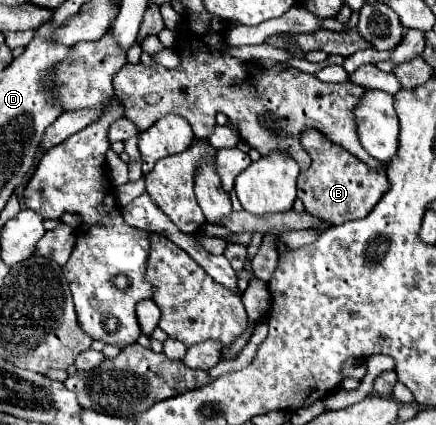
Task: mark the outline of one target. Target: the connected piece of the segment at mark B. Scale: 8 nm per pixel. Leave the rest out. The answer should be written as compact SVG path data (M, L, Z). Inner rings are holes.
M304 131L302 145L312 157L312 167L308 171L302 171L298 177L298 197L312 217L318 217L332 225L366 217L380 201L380 197L388 191L390 183L384 169L370 169L368 165L358 161L358 157L350 155L346 149L324 137L320 131Z

